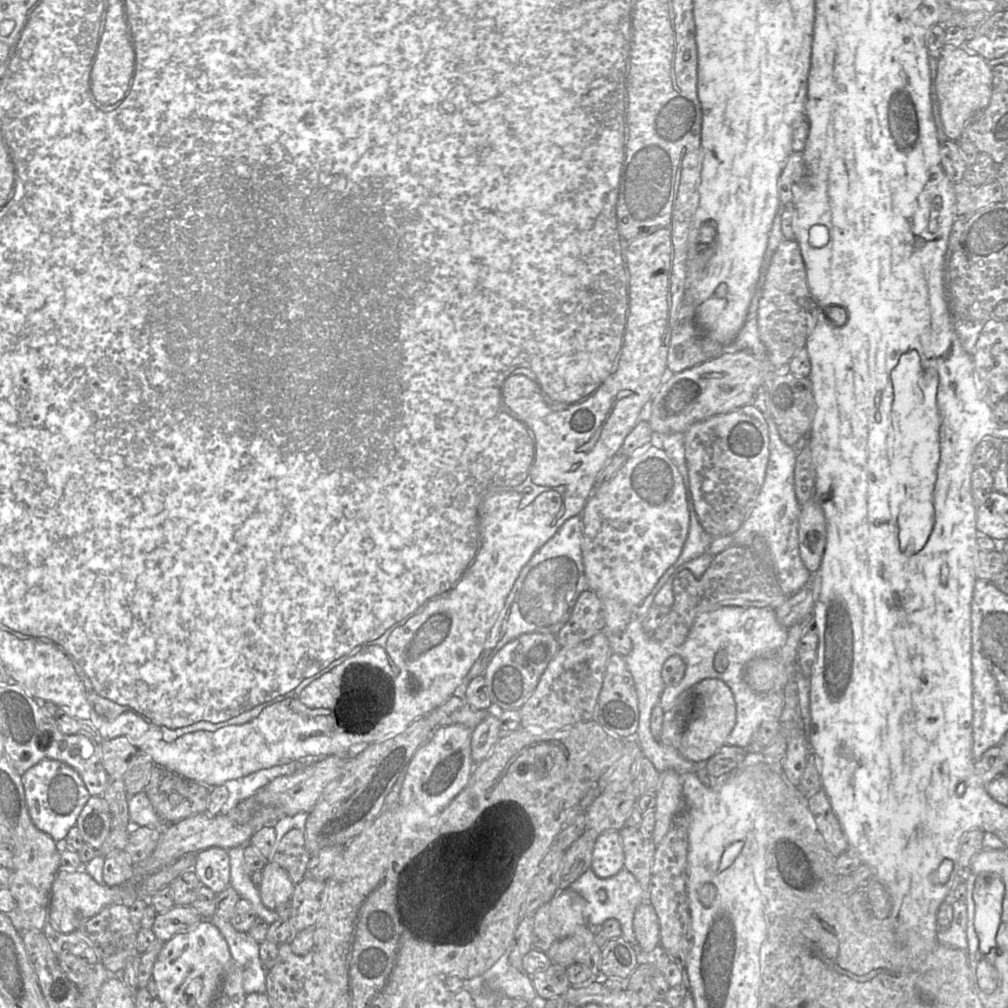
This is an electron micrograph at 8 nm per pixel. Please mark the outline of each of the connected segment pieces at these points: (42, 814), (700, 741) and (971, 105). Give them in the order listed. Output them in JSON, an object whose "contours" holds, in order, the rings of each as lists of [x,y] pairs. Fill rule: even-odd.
{"contours":[[[[45,758],[22,775],[22,783],[32,822],[63,846],[69,830],[76,825],[82,809],[91,797],[82,778],[69,765]]],[[[718,678],[701,680],[695,685],[692,693],[694,708],[683,732],[678,752],[688,761],[705,764],[726,744],[726,739],[736,723],[736,703],[729,686]]],[[[944,46],[941,50],[936,77],[940,116],[949,140],[958,141],[967,122],[990,103],[992,95],[992,67],[976,53],[965,47]]]]}

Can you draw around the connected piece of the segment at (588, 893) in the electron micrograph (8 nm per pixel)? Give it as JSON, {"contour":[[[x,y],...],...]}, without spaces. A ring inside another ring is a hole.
{"contour":[[[589,868],[568,889],[577,892],[585,900],[585,917],[589,926],[601,927],[603,922],[610,918],[618,920],[622,929],[621,936],[633,947],[638,964],[650,961],[653,955],[646,955],[642,952],[633,930],[635,910],[641,903],[647,901],[647,893],[643,891],[635,877],[626,868],[622,868],[609,878],[599,878]]]}

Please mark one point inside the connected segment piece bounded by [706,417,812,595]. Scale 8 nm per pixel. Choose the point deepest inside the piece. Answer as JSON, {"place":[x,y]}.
{"place":[774,516]}

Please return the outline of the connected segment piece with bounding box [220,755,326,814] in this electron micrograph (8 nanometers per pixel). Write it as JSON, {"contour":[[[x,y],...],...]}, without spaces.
{"contour":[[[307,755],[285,764],[261,769],[243,778],[227,781],[224,786],[229,792],[229,797],[220,814],[226,814],[228,811],[236,807],[241,801],[252,797],[260,788],[264,787],[275,778],[283,775],[294,774],[298,770],[306,768],[306,765],[317,762],[323,757],[326,756]]]}

